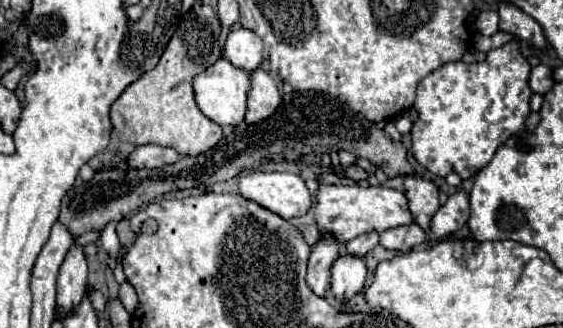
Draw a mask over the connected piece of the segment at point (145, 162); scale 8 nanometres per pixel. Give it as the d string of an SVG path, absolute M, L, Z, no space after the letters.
M141 145L135 147L129 157L127 157L127 165L135 167L135 169L157 169L157 167L165 167L171 165L173 161L181 159L181 155L171 149L171 147L161 147L161 145Z

